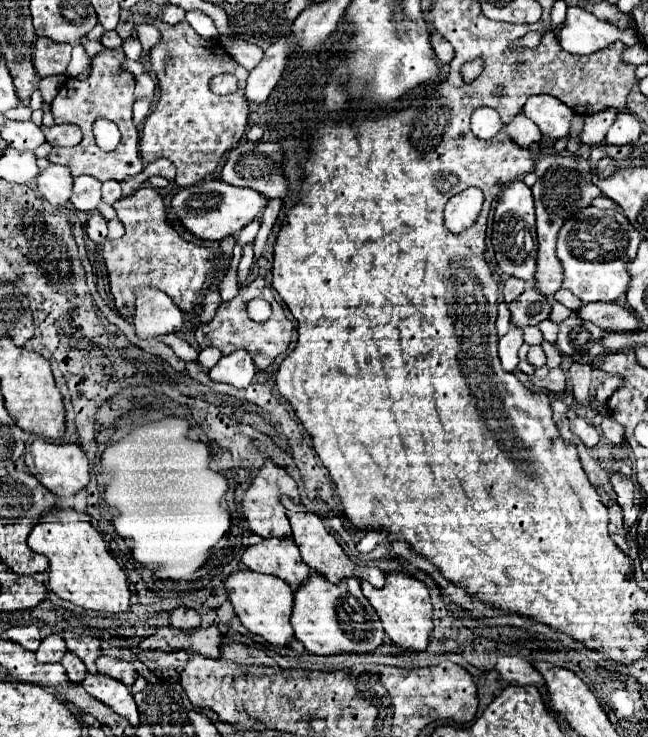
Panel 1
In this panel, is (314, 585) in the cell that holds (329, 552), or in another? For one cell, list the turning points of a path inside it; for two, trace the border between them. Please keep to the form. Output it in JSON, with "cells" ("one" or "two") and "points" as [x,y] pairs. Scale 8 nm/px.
{"cells":"two","points":[[312,571],[320,572],[325,578],[334,583],[339,582],[341,578],[351,576],[359,580]]}

